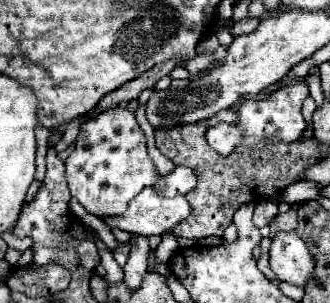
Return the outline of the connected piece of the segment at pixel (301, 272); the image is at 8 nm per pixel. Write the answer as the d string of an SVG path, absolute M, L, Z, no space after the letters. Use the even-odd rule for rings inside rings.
M296 232L290 234L276 234L272 238L272 248L270 248L270 268L276 274L278 280L282 282L290 282L294 286L306 286L306 280L312 276L314 272L314 258L310 256L306 244L302 240L298 240Z

